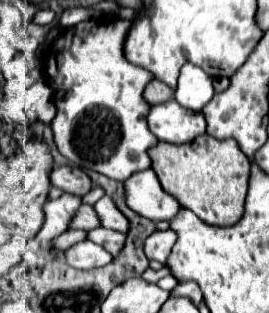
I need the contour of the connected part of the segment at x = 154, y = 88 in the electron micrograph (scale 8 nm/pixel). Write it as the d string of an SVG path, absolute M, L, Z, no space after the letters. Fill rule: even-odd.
M157 79L149 81L147 87L145 87L145 91L143 91L143 99L147 99L149 105L165 103L165 101L169 101L173 95L175 95L175 91L169 89L169 87L165 87L165 83L161 83L161 81L157 81Z

